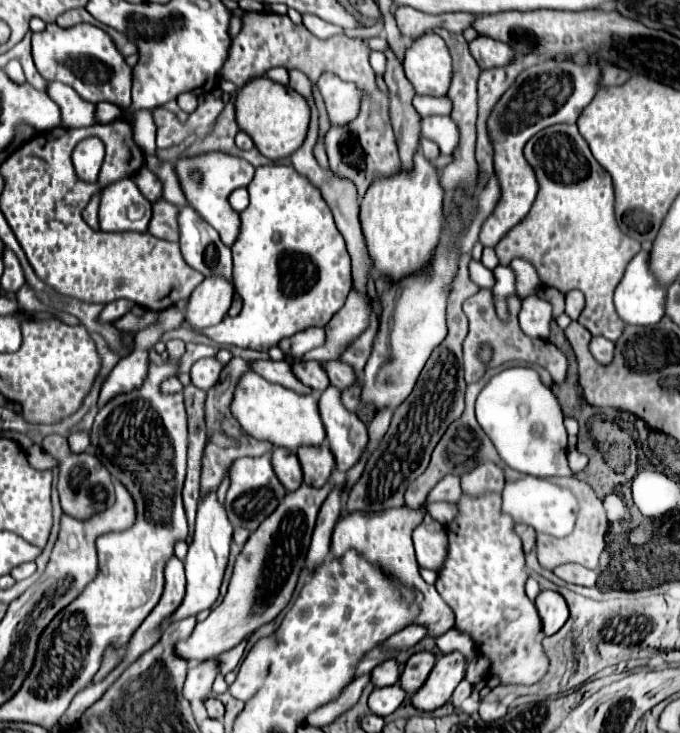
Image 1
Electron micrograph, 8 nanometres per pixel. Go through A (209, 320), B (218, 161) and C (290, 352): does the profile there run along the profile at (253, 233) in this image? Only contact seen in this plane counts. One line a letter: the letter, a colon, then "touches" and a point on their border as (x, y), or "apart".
A: touches (214, 325)
B: touches (239, 230)
C: touches (299, 332)

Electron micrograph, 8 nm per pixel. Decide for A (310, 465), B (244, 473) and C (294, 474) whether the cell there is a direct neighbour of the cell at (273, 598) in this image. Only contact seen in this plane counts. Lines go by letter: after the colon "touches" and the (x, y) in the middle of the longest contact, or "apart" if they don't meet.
A: touches (315, 486)
B: touches (270, 513)
C: touches (295, 488)

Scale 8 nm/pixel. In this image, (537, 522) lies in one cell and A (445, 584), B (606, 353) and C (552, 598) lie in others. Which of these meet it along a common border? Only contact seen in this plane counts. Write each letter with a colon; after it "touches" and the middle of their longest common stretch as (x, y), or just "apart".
A: touches (504, 513)
B: apart
C: apart

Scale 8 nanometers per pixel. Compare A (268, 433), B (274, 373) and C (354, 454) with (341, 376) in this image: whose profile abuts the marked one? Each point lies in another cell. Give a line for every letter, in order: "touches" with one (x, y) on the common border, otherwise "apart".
A: apart
B: apart
C: touches (335, 386)

